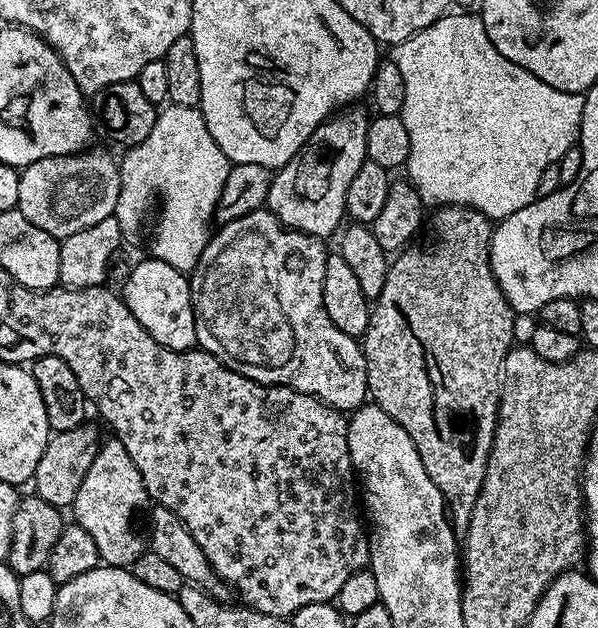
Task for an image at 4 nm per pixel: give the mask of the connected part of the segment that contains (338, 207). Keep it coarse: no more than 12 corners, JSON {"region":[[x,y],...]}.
{"region":[[334,112],[283,167],[267,207],[326,238],[347,216],[371,116]]}

